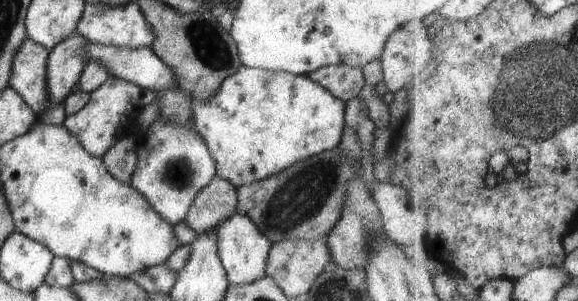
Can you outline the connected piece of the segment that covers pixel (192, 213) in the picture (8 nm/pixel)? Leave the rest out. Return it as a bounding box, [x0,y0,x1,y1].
[183,176,238,234]

